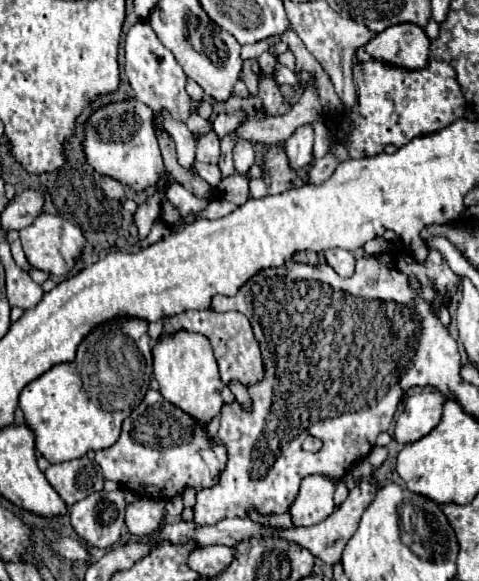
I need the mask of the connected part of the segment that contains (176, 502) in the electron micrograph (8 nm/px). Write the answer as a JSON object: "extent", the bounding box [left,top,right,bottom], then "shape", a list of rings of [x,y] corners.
{"extent":[165,496,183,518],"shape":[[[173,496],[165,502],[165,510],[171,518],[179,518],[183,512],[183,498],[181,496]]]}

